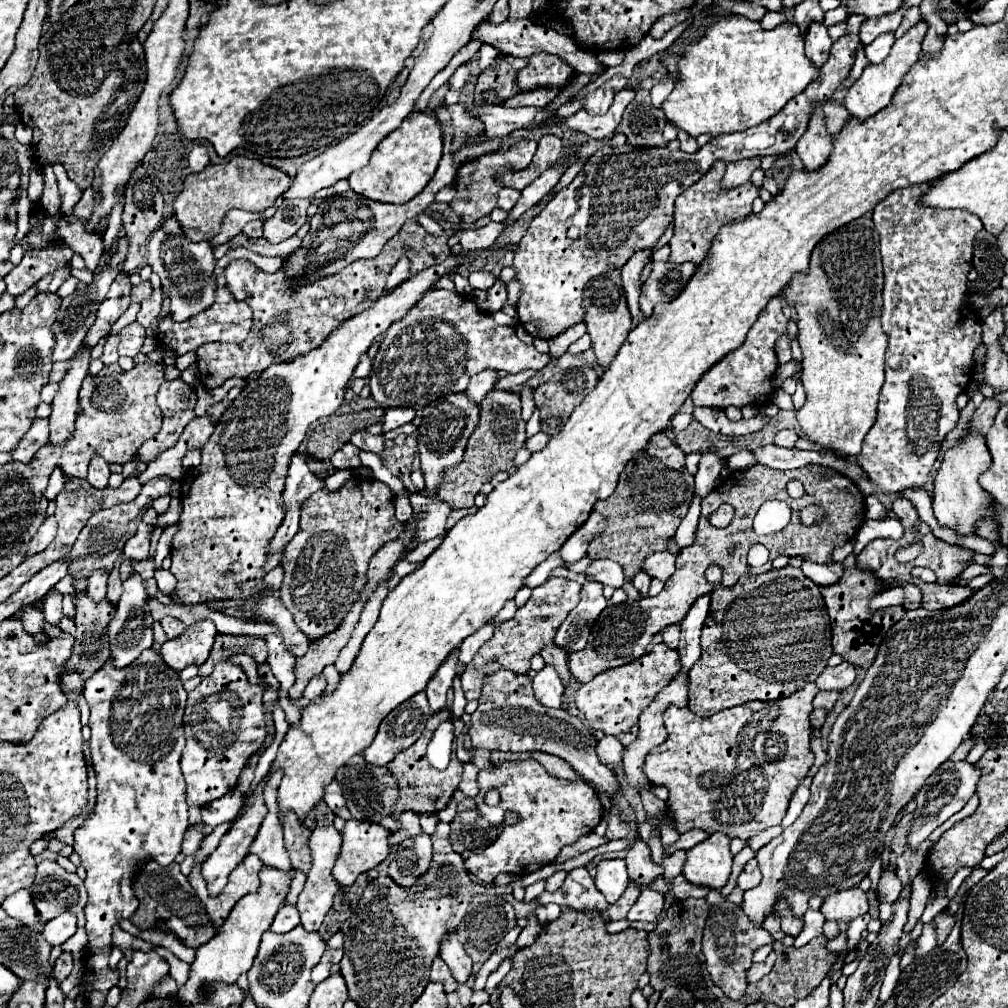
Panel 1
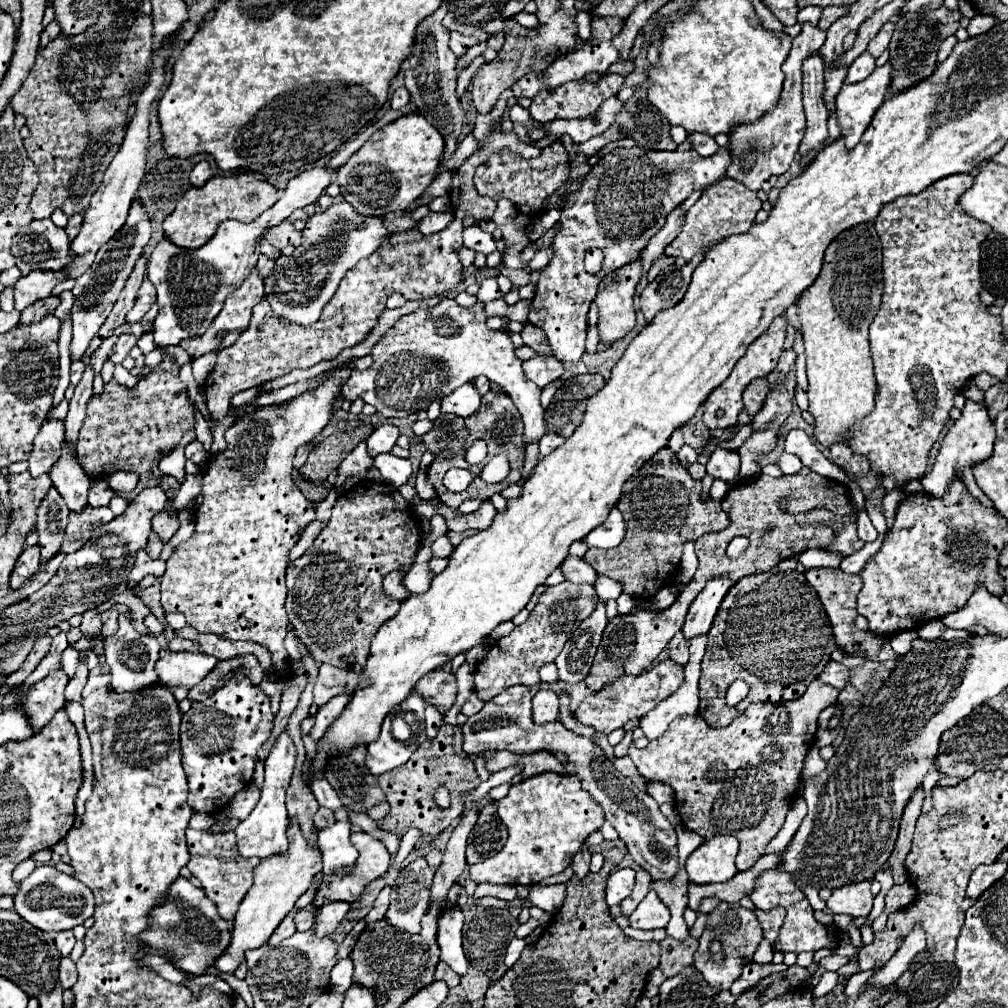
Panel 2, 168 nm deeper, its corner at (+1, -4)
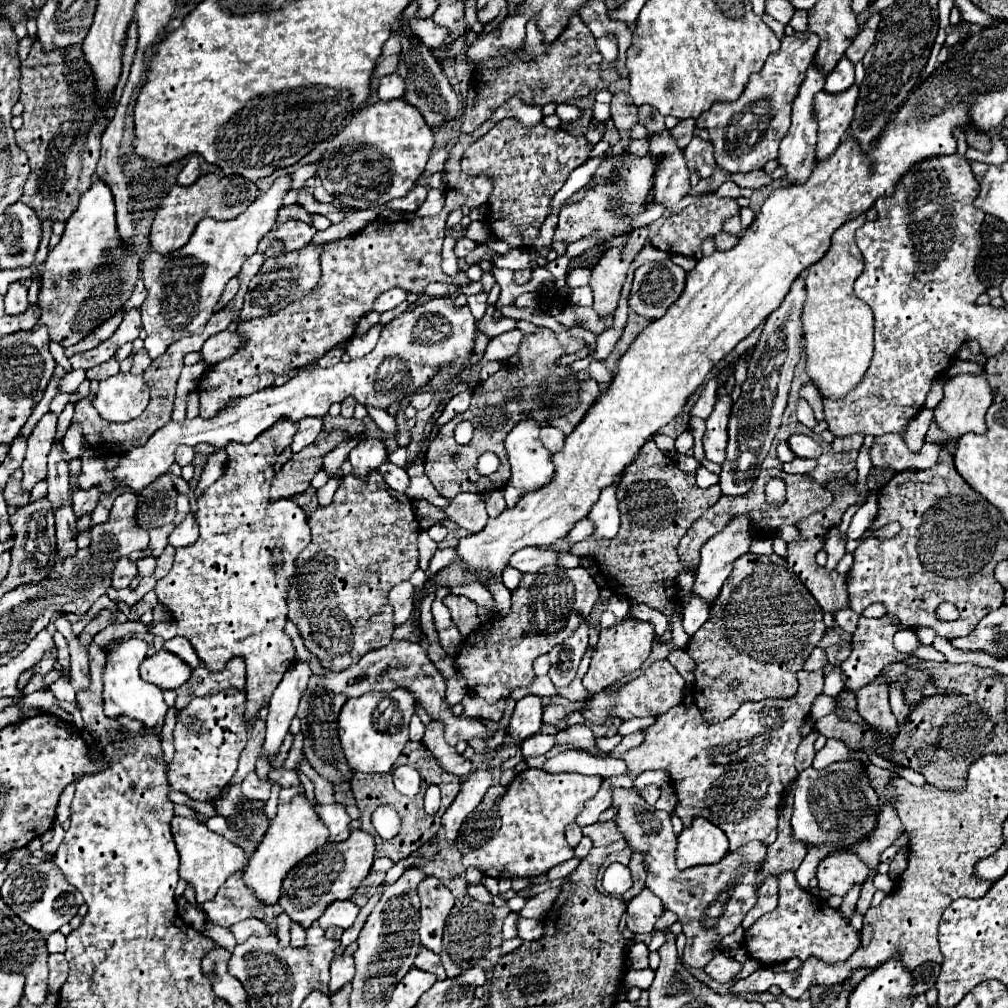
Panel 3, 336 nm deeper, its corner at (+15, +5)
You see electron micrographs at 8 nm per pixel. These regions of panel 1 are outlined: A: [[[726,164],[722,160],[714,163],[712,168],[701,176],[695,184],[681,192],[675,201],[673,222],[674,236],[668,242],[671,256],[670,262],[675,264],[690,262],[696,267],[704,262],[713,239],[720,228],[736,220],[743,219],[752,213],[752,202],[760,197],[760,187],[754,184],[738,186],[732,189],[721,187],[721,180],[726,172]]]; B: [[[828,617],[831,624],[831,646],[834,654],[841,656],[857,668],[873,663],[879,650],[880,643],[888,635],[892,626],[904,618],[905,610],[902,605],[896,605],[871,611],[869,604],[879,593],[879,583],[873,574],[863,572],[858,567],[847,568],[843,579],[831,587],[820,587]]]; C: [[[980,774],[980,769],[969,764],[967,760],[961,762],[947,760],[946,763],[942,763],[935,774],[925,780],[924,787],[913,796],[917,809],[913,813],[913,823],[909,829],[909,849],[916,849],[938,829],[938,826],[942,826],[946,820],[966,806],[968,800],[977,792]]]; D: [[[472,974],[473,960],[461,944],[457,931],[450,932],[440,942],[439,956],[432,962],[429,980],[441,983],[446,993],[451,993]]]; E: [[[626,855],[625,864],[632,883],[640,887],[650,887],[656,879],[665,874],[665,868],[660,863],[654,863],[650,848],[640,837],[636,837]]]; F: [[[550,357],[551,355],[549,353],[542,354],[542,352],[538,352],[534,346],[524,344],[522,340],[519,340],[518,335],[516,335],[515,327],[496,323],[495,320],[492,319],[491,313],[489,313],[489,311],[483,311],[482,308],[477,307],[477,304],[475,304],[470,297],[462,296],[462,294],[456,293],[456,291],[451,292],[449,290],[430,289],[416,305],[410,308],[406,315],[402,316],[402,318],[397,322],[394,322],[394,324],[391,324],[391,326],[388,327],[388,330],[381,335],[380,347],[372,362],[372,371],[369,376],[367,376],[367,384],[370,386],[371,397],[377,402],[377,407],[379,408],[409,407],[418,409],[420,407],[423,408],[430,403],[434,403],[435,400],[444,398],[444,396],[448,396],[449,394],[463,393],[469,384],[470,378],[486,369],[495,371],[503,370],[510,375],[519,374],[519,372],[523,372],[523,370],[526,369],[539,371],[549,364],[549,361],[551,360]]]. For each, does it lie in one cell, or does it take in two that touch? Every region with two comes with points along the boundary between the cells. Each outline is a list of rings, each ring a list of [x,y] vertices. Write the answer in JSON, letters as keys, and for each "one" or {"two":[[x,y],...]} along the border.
{"A":"one","B":"one","C":"one","D":{"two":[[439,955],[450,970],[458,984]]},"E":"one","F":"one"}

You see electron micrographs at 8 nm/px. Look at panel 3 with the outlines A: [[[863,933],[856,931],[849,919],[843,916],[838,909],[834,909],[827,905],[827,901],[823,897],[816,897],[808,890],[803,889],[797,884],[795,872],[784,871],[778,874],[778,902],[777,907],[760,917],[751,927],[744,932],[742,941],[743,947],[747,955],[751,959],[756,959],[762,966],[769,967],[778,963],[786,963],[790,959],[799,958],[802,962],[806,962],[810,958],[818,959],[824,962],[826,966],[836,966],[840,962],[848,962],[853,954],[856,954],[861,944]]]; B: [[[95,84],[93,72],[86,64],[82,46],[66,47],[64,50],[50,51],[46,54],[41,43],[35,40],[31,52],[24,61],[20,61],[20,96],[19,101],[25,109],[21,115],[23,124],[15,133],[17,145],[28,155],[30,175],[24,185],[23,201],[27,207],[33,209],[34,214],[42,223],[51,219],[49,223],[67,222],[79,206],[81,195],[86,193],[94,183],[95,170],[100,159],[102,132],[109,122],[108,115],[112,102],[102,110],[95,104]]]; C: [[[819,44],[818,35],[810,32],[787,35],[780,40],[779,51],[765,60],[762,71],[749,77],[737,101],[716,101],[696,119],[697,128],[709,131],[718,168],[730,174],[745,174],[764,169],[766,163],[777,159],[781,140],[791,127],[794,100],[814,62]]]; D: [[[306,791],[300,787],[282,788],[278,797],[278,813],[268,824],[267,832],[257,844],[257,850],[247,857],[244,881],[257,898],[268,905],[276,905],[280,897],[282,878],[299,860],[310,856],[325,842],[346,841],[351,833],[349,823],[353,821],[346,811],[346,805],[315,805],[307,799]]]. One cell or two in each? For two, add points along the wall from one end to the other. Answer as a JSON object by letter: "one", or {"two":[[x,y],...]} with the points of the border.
{"A":"one","B":"one","C":"one","D":{"two":[[317,810],[319,818],[328,829],[328,841]]}}

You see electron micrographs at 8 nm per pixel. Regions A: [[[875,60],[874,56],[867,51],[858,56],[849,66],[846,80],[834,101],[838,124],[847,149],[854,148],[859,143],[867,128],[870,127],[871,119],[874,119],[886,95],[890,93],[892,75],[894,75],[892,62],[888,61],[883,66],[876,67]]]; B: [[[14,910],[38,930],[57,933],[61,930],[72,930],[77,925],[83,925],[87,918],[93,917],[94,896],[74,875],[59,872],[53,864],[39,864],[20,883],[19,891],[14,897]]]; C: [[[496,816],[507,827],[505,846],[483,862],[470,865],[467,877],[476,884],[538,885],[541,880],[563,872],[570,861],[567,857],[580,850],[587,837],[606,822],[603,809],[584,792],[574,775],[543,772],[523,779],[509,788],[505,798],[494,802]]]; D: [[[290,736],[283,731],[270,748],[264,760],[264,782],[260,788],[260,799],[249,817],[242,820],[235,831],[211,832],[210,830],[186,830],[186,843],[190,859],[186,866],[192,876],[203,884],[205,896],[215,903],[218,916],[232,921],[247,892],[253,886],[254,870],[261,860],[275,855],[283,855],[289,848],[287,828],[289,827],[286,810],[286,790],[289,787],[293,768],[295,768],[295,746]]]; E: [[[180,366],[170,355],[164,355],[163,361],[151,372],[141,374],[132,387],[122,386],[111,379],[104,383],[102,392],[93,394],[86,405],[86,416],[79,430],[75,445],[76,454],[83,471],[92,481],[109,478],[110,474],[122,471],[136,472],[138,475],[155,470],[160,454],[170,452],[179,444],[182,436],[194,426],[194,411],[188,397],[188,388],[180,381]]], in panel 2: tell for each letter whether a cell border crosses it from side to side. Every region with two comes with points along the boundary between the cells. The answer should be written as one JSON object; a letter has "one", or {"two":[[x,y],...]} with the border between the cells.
{"A":{"two":[[875,66],[874,70],[864,79],[853,83],[844,83]]},"B":"one","C":"one","D":{"two":[[235,831],[238,851],[244,856],[255,856],[261,859]]},"E":"one"}

